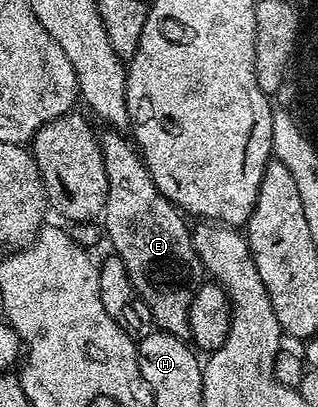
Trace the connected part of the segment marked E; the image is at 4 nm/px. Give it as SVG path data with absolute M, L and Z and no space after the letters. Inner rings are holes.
M105 129L105 132L100 132L99 135L103 169L107 171L107 201L103 212L103 231L107 236L107 243L109 239L110 245L113 246L112 254L123 261L135 293L151 309L154 324L169 335L188 340L189 306L197 288L203 282L201 258L193 248L193 233L190 224L185 224L186 216L173 206L171 200L163 197L163 193L159 193L136 146L126 136L125 140L121 135L124 134L117 129Z

